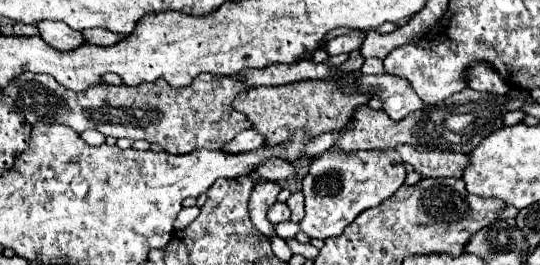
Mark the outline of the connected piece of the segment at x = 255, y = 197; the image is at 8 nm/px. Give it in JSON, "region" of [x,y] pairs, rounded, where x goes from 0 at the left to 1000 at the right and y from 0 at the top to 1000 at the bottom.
{"region":[[[480,679],[472,694],[472,717],[461,755],[461,808],[472,860],[480,860],[494,898],[509,891],[509,853],[494,830],[494,785],[513,755],[513,732],[520,725],[520,702],[513,687]]]}

